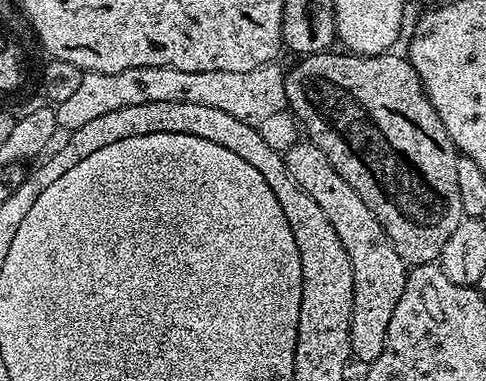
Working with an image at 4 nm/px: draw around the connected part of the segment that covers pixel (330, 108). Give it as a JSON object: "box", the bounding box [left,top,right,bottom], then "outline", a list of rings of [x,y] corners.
{"box":[284,52,465,267],"outline":[[[347,52],[336,53],[306,54],[296,60],[292,71],[289,69],[284,76],[287,109],[291,111],[297,123],[302,127],[307,141],[322,148],[326,160],[330,160],[330,164],[334,164],[334,172],[338,172],[338,176],[342,176],[342,180],[346,180],[346,184],[350,184],[350,188],[354,188],[354,192],[358,192],[358,197],[365,202],[366,208],[370,208],[370,212],[374,212],[374,220],[378,220],[378,224],[382,224],[386,236],[390,236],[390,245],[394,248],[394,252],[398,252],[398,256],[402,256],[402,260],[409,267],[436,262],[446,245],[446,240],[449,240],[450,234],[465,219],[462,208],[462,192],[458,192],[458,151],[456,145],[450,140],[446,128],[442,128],[442,120],[438,120],[438,112],[434,112],[434,104],[430,104],[418,72],[414,72],[414,68],[408,63],[407,57],[403,53],[389,52],[374,56]]]}

